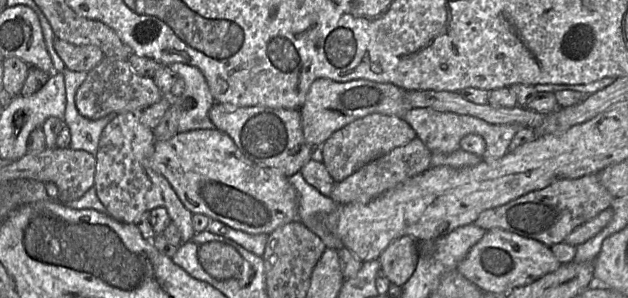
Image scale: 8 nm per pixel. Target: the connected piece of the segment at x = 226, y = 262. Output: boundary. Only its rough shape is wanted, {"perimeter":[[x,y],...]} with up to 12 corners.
{"perimeter":[[201,244],[198,259],[218,280],[238,276],[244,262],[236,249]]}

